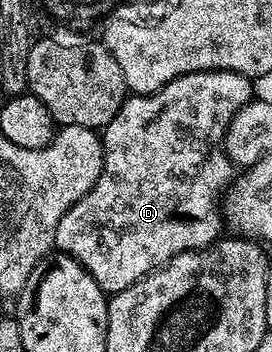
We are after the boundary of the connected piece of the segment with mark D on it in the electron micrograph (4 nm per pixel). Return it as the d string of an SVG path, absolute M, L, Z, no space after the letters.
M235 71L188 73L167 83L154 93L126 96L115 119L111 119L111 123L107 123L100 134L105 154L103 155L103 171L99 175L95 187L91 187L91 191L87 191L87 195L83 195L83 199L79 199L79 203L75 203L75 207L71 207L71 211L67 211L67 215L63 215L63 219L59 219L59 227L55 231L53 240L56 252L66 253L68 257L75 259L88 271L91 279L95 279L95 283L99 283L99 287L106 295L112 295L131 287L131 283L139 283L139 279L143 279L148 273L155 272L160 265L165 265L171 259L175 259L175 255L186 253L192 249L206 249L208 245L212 245L222 236L221 229L223 230L223 209L219 202L235 177L235 166L225 154L225 132L231 119L235 119L235 115L240 109L252 100L254 100L253 81Z

